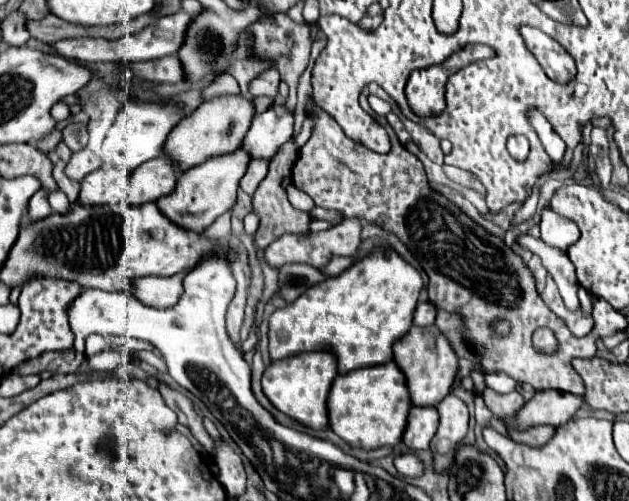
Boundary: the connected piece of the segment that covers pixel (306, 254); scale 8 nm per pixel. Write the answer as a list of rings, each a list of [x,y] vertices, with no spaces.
[[[345,218],[343,224],[327,230],[327,232],[309,232],[309,234],[283,234],[277,238],[267,250],[265,258],[271,266],[281,268],[283,264],[305,260],[303,264],[311,264],[315,268],[325,266],[333,256],[353,256],[361,238],[361,220],[359,218]]]

